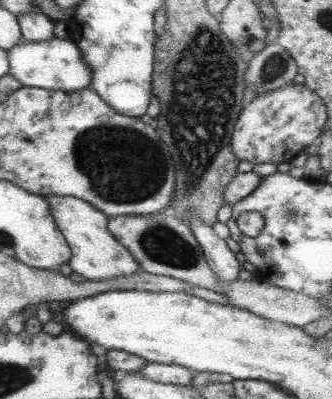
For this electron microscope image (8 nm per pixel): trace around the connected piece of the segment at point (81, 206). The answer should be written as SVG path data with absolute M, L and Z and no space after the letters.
M56 194L44 195L48 201L54 221L58 230L62 232L72 252L70 268L76 274L84 276L86 282L96 280L112 280L122 276L130 276L140 272L140 265L136 264L128 248L120 244L112 236L109 229L109 218L94 205L73 196L58 196Z

